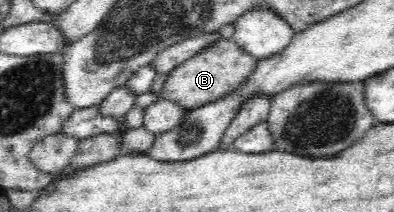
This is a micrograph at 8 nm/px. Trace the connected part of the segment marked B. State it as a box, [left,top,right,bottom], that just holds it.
[160,38,257,109]

